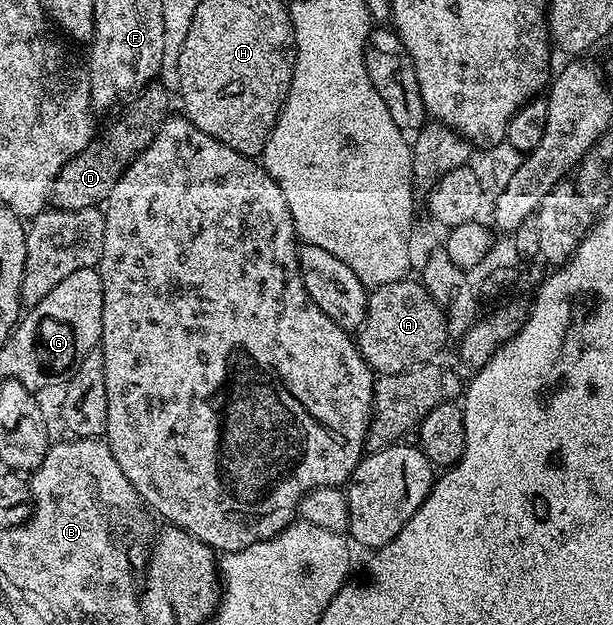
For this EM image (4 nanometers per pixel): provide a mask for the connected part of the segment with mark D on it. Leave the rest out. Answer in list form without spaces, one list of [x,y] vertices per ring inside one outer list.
[[[149,85],[135,97],[129,98],[123,104],[124,115],[113,121],[112,128],[104,132],[101,130],[98,138],[82,149],[82,153],[62,165],[52,186],[51,206],[57,211],[73,211],[107,203],[114,185],[118,185],[118,177],[122,177],[122,173],[126,173],[128,166],[140,156],[142,149],[154,141],[158,129],[169,118],[168,100],[170,94],[159,85]]]

